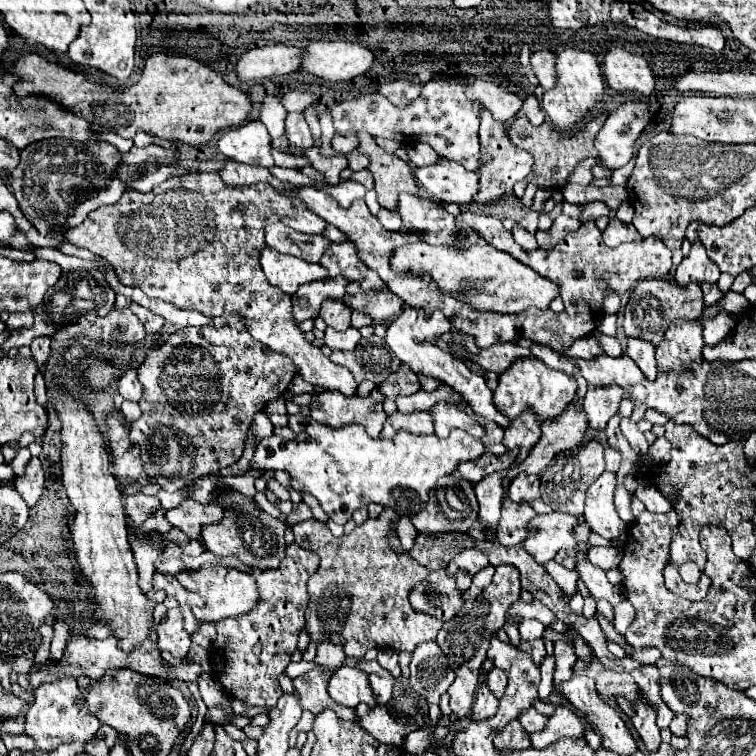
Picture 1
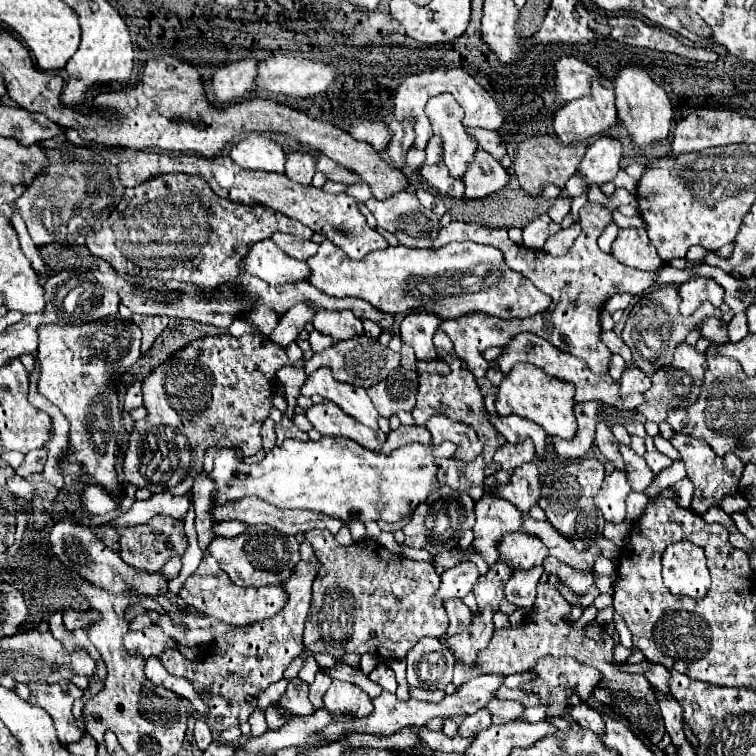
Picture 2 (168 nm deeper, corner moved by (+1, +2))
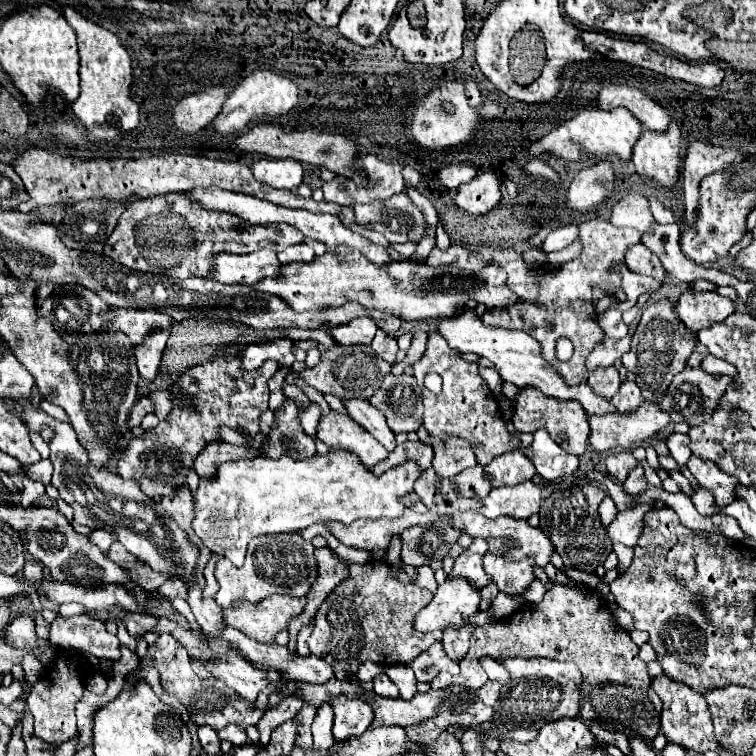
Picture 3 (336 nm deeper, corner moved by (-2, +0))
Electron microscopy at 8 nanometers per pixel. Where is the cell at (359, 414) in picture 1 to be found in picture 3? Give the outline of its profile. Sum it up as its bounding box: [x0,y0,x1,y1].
[316,412,388,468]

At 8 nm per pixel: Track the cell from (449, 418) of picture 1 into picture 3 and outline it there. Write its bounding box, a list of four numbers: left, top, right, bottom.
[432,440,476,478]

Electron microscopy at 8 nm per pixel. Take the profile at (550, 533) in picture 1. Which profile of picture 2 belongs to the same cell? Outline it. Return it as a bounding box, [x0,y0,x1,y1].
[499,532,549,570]

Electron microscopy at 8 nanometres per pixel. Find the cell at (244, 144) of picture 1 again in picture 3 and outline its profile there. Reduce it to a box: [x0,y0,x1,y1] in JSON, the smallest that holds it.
[252,160,304,190]

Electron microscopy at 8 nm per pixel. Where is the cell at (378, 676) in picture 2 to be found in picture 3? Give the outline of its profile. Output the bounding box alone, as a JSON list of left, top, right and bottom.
[372,674,400,698]

